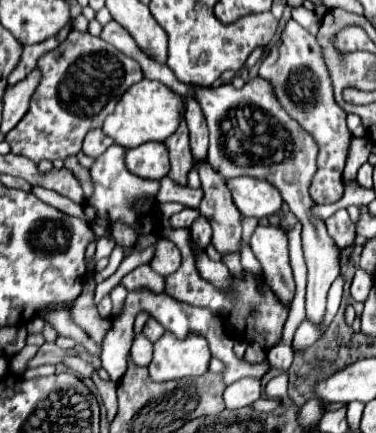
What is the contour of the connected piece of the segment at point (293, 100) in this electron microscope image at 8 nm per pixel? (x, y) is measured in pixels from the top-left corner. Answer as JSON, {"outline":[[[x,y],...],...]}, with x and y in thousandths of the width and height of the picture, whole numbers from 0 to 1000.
{"outline":[[[771,46],[739,102],[691,148],[686,176],[723,194],[729,222],[750,249],[835,319],[846,333],[846,393],[824,425],[824,457],[840,471],[883,471],[910,457],[910,393],[931,346],[931,300],[920,296],[920,259],[888,236],[878,166],[840,83],[819,79],[793,51]]]}

